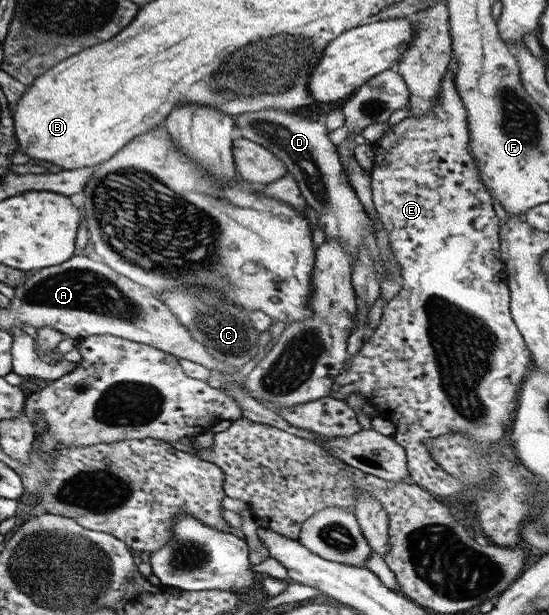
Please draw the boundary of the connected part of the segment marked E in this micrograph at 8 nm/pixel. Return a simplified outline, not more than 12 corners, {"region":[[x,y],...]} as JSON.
{"region":[[452,56],[371,144],[401,289],[328,396],[425,439],[509,431],[533,367]]}

